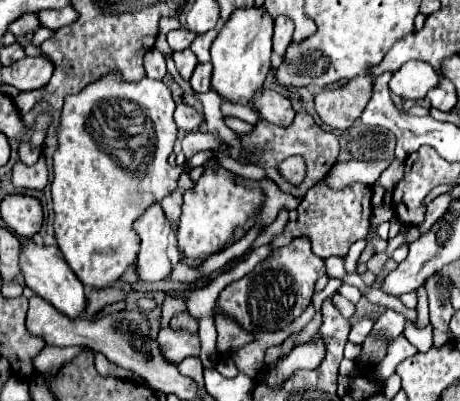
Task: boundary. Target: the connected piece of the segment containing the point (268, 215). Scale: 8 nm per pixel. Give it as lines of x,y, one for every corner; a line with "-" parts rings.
267,178
259,181
237,179
236,184
250,188
262,188
265,194
265,201
259,223
264,227
269,226
277,218
281,209
285,208
291,211
297,210
297,207
299,206
299,200
297,200
297,198
293,198
290,194
281,192
278,186
272,180

